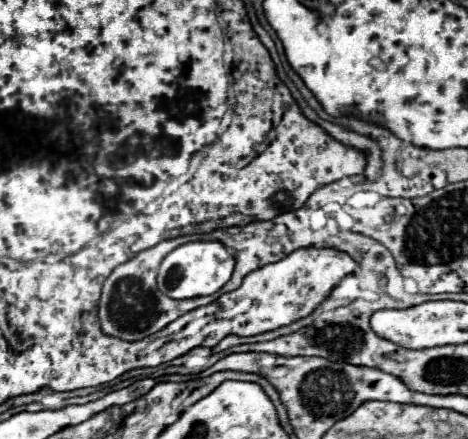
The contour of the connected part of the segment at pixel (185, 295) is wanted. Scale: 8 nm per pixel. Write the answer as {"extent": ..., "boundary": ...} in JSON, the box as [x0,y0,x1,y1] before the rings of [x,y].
{"extent":[158,241,234,299],"boundary":[[[194,241],[168,253],[158,269],[158,289],[172,299],[192,299],[212,295],[222,289],[234,269],[232,253],[220,241]]]}

